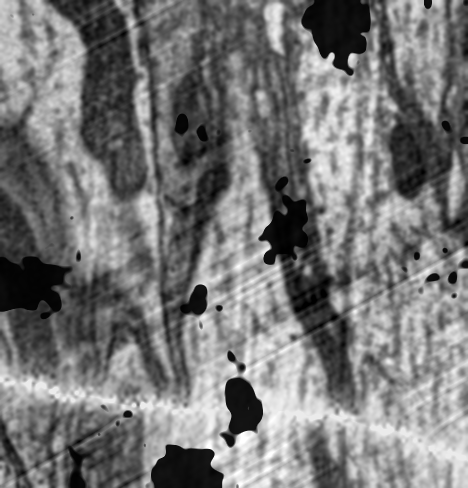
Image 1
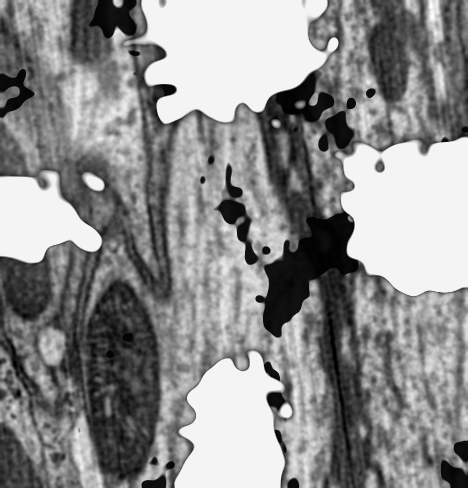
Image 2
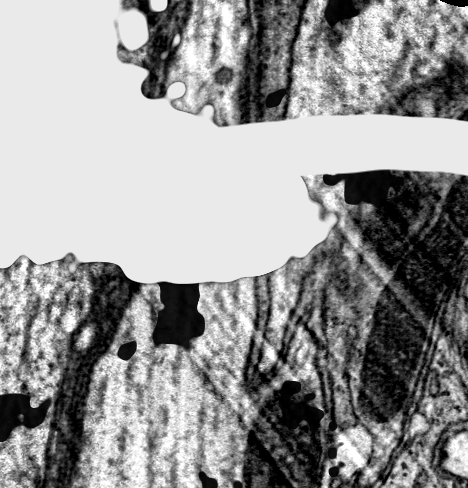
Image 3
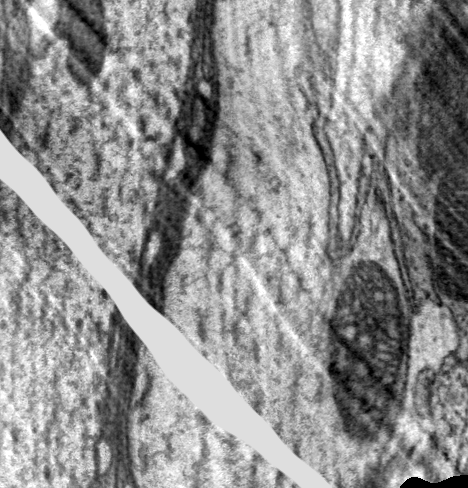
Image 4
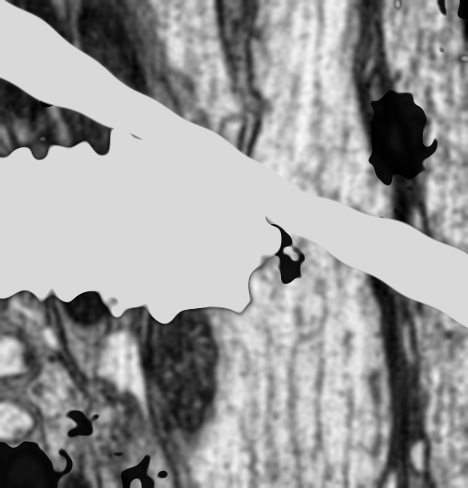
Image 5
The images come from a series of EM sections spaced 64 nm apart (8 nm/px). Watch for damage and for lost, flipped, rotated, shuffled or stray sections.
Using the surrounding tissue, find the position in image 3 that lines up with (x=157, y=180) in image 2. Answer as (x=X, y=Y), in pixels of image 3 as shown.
(x=260, y=299)

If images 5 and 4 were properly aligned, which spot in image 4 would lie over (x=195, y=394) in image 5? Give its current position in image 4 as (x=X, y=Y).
(x=355, y=374)

